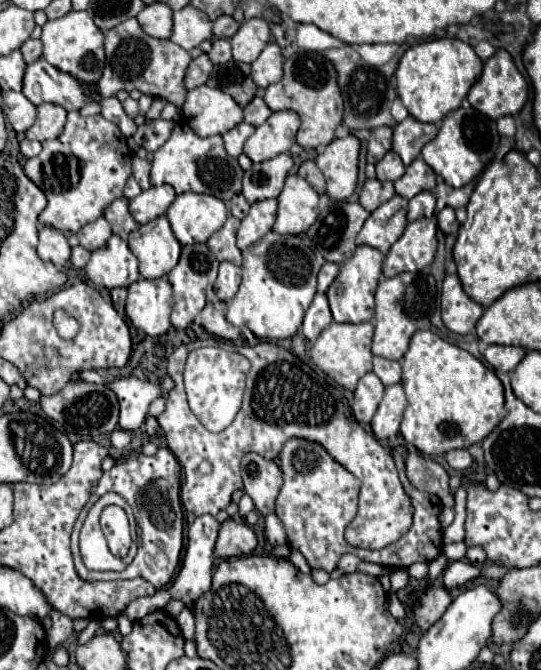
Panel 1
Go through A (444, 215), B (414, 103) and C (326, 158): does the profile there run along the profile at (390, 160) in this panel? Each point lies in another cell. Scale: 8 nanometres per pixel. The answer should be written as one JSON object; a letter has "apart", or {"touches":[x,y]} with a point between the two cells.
{"A":"apart","B":"apart","C":"apart"}

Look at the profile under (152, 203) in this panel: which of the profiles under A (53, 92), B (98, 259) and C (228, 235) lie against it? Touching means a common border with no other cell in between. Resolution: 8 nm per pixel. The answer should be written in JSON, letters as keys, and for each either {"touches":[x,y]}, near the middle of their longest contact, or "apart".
{"A":"apart","B":"apart","C":"apart"}

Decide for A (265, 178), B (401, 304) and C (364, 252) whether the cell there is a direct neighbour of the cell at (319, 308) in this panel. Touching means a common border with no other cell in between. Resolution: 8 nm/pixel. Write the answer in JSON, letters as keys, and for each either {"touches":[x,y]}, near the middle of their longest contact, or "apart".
{"A":"apart","B":"apart","C":{"touches":[330,310]}}

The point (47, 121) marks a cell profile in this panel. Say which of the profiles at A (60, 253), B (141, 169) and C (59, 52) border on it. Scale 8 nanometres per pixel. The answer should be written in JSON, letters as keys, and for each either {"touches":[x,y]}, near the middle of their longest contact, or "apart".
{"A":"apart","B":"apart","C":"apart"}

